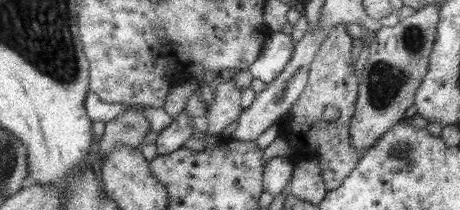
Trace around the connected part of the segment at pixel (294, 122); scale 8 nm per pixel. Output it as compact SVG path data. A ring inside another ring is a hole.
M344 23L335 25L322 40L317 54L309 65L306 85L295 102L289 106L280 130L280 137L287 142L291 150L290 161L303 159L315 161L319 165L321 181L327 192L341 185L343 179L359 161L359 157L368 151L368 149L358 151L350 143L349 123L355 109L360 79L355 77L351 61L352 39L347 35L345 27ZM327 106L337 107L339 117L333 121L323 119L323 110Z

